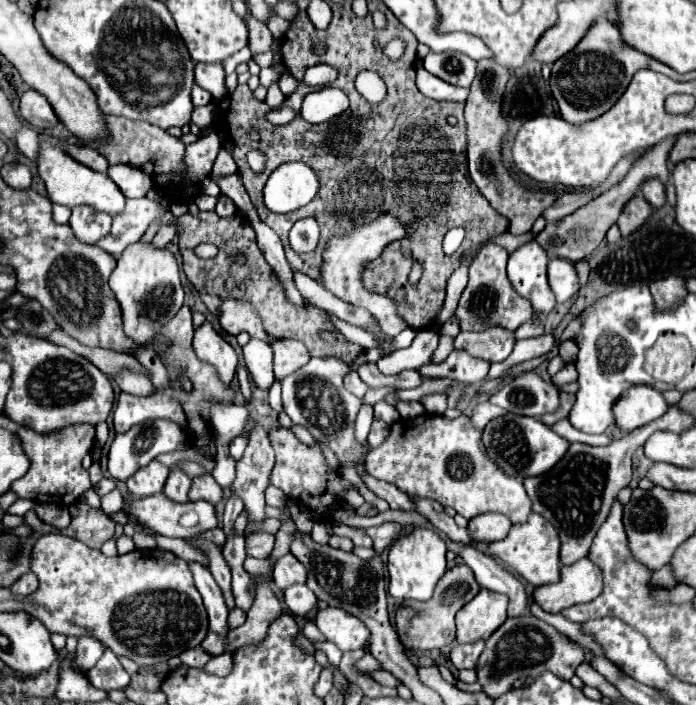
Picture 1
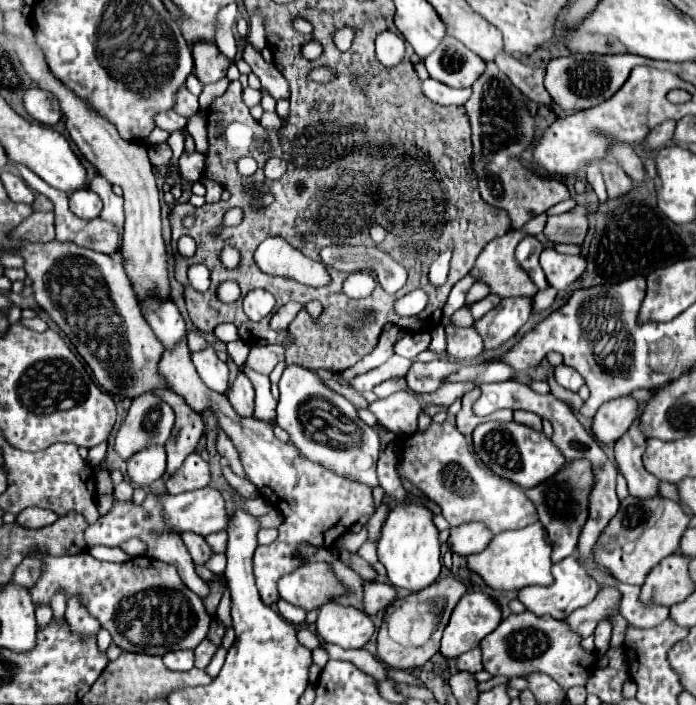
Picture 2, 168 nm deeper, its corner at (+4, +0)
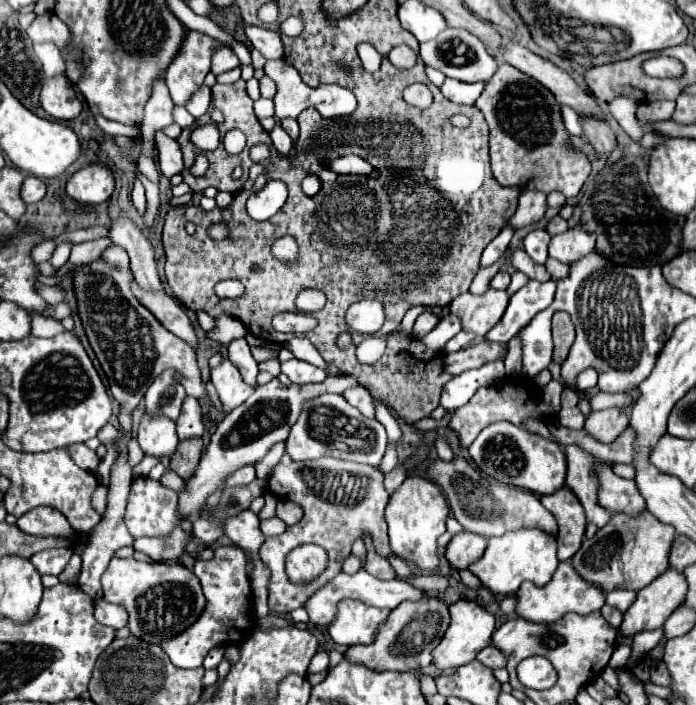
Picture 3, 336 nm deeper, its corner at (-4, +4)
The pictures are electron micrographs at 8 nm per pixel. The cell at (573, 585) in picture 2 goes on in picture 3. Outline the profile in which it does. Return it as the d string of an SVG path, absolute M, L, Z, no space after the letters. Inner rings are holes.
M560 562L558 570L554 572L552 580L546 586L534 586L532 582L524 582L516 592L516 614L528 622L534 624L552 624L554 620L560 620L560 616L568 612L576 614L590 614L604 606L606 598L600 592L600 588L594 588L594 584L588 584L576 576L576 570L568 562Z

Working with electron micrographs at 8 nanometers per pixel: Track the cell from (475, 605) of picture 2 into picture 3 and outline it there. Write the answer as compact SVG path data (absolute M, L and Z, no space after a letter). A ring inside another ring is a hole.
M458 600L450 606L450 626L444 632L440 644L432 650L432 662L438 670L454 670L458 666L464 666L476 658L476 654L492 644L492 632L496 618L484 610L480 604L472 600Z

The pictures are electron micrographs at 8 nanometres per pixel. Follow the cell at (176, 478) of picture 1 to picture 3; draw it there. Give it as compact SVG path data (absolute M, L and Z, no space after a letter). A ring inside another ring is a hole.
M188 396L182 404L182 412L180 412L180 418L176 420L176 424L178 424L178 438L180 440L200 438L202 432L204 432L200 402L196 402Z

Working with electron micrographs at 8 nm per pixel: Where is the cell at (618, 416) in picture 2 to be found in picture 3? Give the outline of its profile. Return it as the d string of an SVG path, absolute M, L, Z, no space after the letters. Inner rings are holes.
M620 408L592 412L584 422L584 430L604 444L614 442L626 428L628 428L628 414L622 412Z

